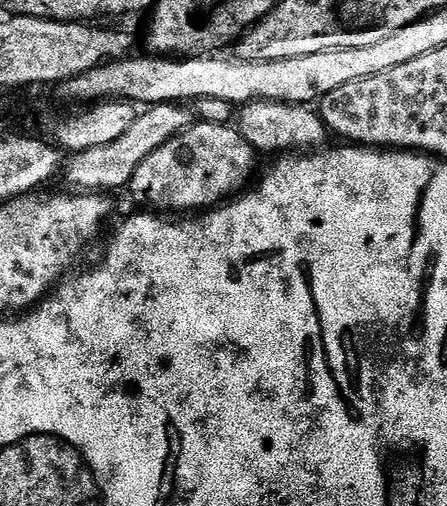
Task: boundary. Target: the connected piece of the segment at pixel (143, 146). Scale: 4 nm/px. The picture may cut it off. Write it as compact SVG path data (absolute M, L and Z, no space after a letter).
M175 104L145 107L122 138L117 138L106 146L97 146L69 155L62 164L62 180L65 180L72 187L69 189L76 194L113 194L112 192L119 188L127 189L134 178L134 170L142 166L142 158L154 154L158 146L166 146L170 138L181 136L193 123L194 117L187 107Z

